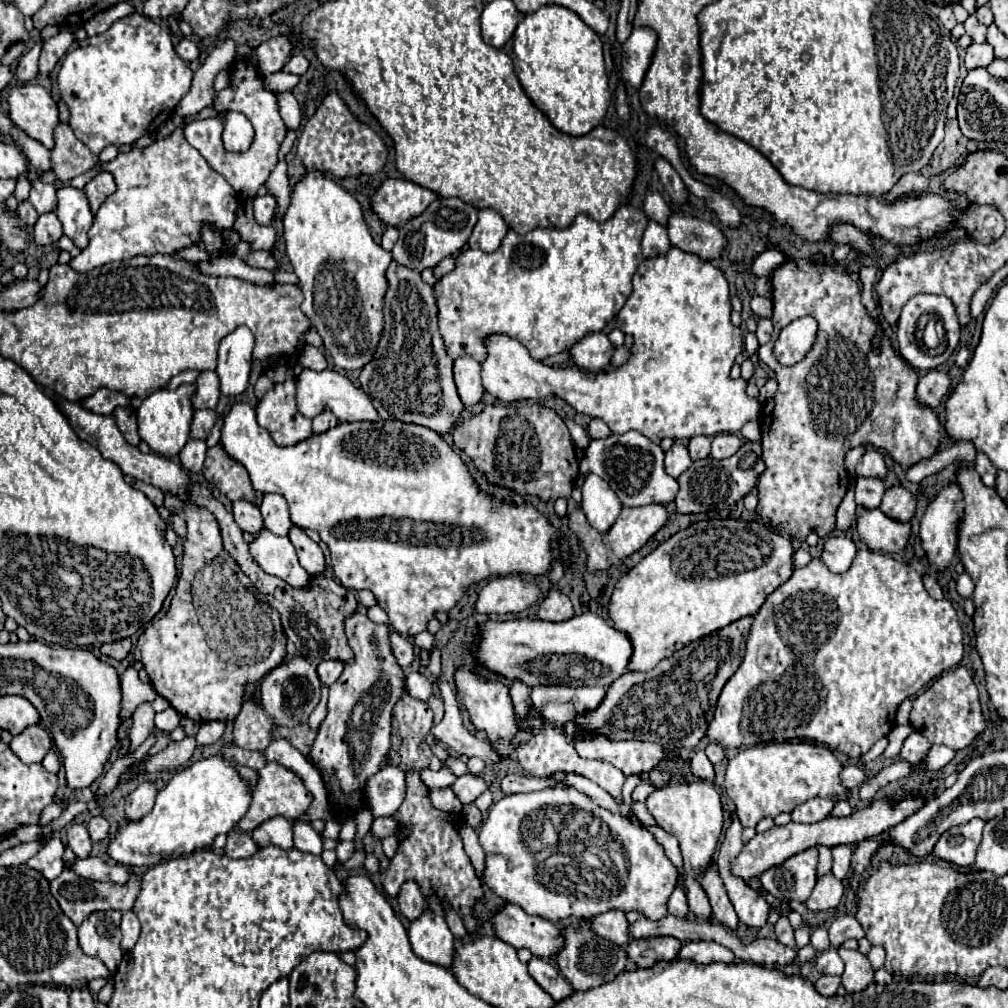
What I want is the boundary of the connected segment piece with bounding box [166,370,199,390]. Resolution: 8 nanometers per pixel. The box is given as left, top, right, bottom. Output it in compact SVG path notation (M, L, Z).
M188 370L180 373L179 375L173 377L166 389L175 390L182 384L193 383L199 375L199 371Z

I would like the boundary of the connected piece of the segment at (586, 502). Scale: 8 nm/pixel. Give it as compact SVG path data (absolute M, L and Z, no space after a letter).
M588 475L582 485L582 511L594 529L606 533L618 519L622 503L602 477Z

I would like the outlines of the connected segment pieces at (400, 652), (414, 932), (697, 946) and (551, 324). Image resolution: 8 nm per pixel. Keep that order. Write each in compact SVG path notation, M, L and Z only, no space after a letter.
M396 631L390 635L390 643L392 643L392 653L394 653L398 665L400 667L408 667L416 657L414 655L414 645L406 637L396 633Z
M426 909L408 927L408 937L414 953L430 963L450 967L454 955L454 935L442 915Z
M690 941L690 943L684 943L680 953L678 953L680 959L688 959L688 961L694 961L694 963L716 963L716 961L724 961L724 963L734 963L734 955L730 949L714 943L714 941Z
M622 203L618 211L604 223L578 215L566 229L534 229L526 235L508 231L500 249L494 253L482 253L466 249L458 255L456 269L446 273L434 287L438 303L438 325L452 359L470 355L480 361L480 341L492 333L504 333L518 339L532 355L542 361L548 355L566 351L572 343L588 333L598 333L610 323L624 307L632 293L632 277L638 265L644 261L640 241L648 225L648 217L642 209Z

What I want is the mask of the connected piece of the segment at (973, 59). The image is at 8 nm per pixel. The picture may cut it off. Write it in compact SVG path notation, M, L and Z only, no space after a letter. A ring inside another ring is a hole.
M972 43L968 49L966 49L966 69L978 69L978 67L988 67L990 63L994 61L994 51L992 51L992 45L988 43Z

